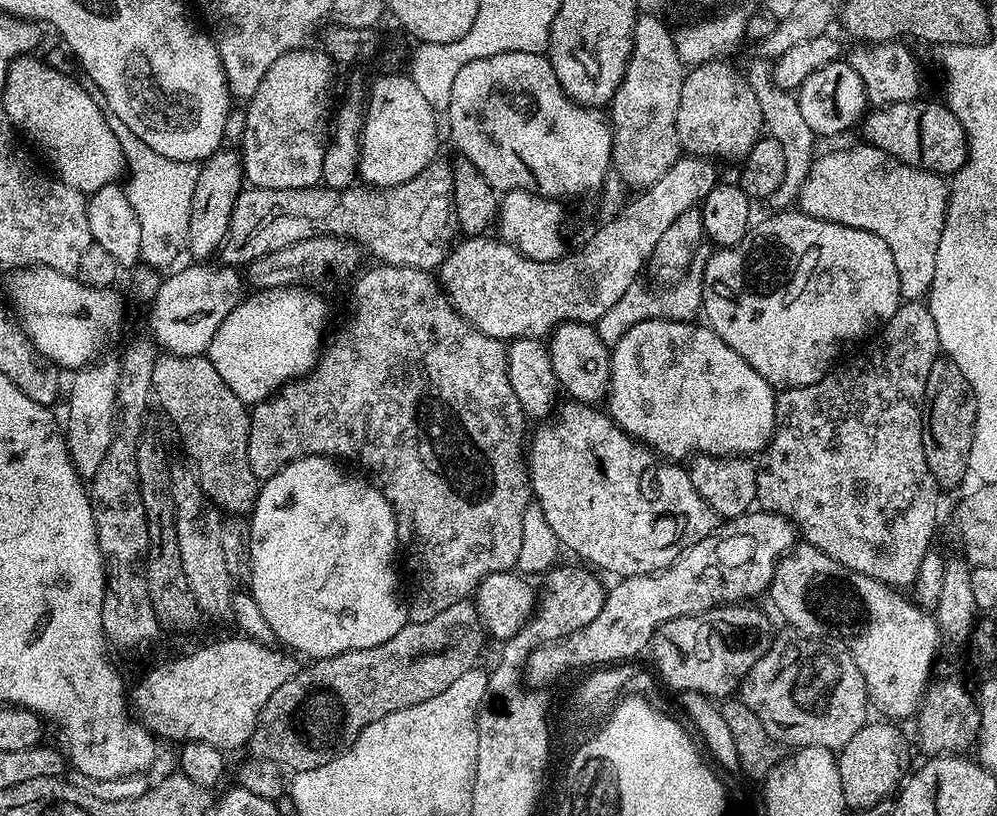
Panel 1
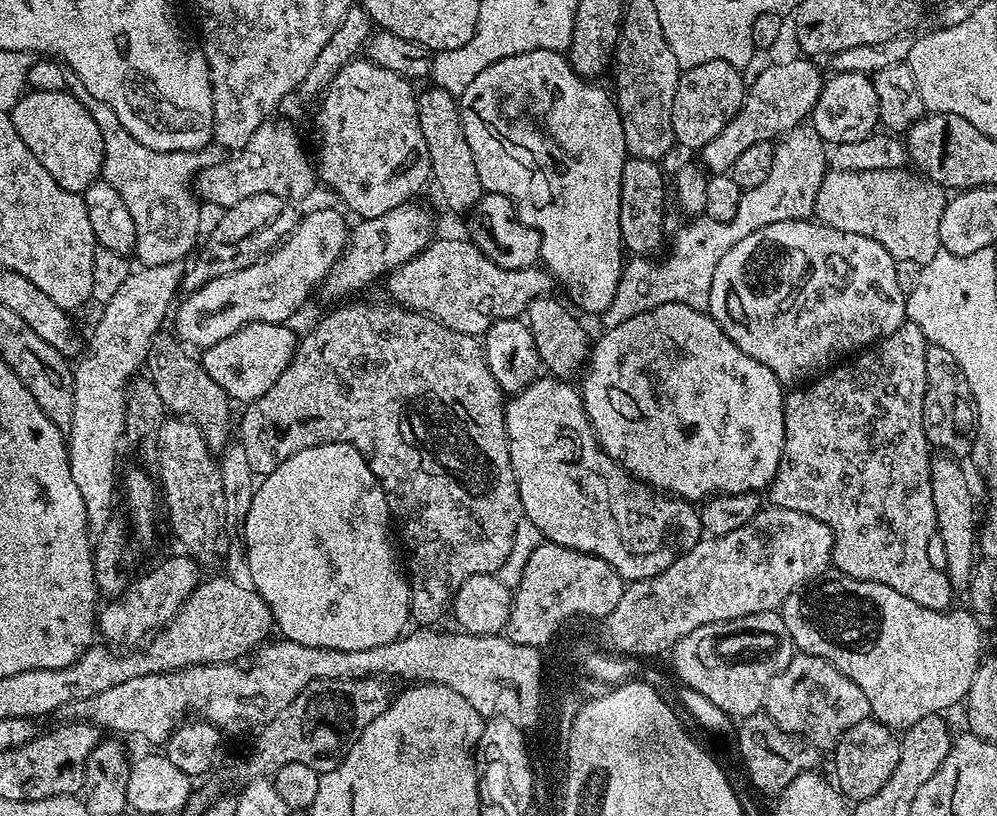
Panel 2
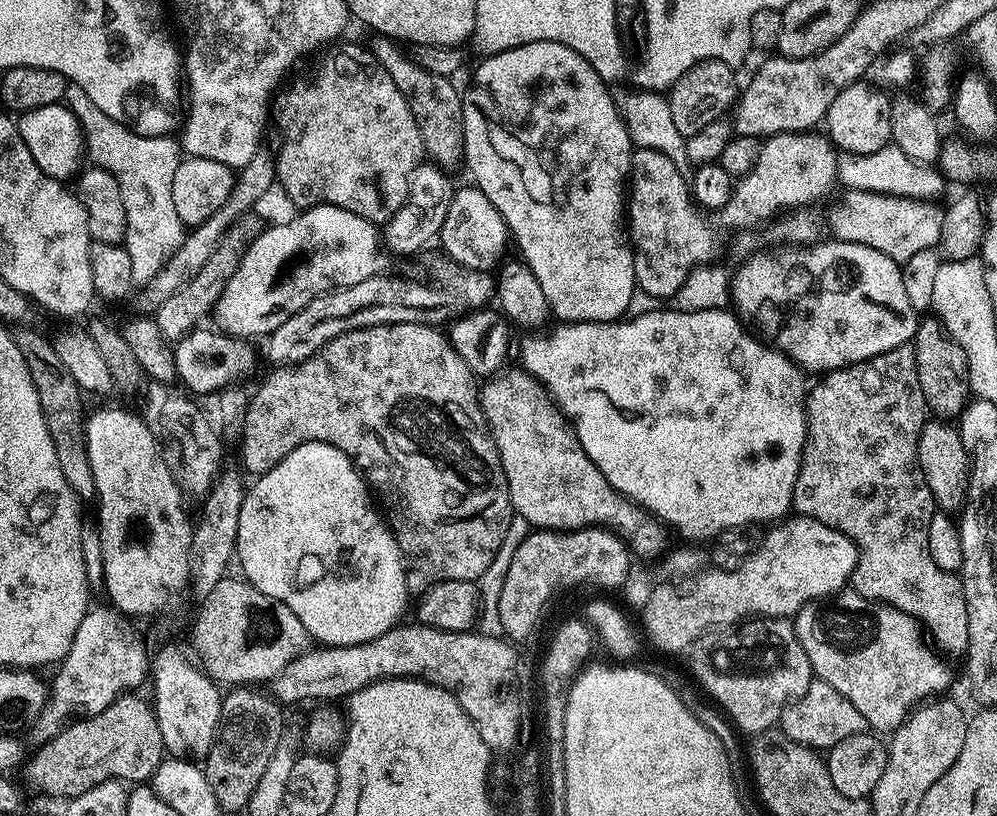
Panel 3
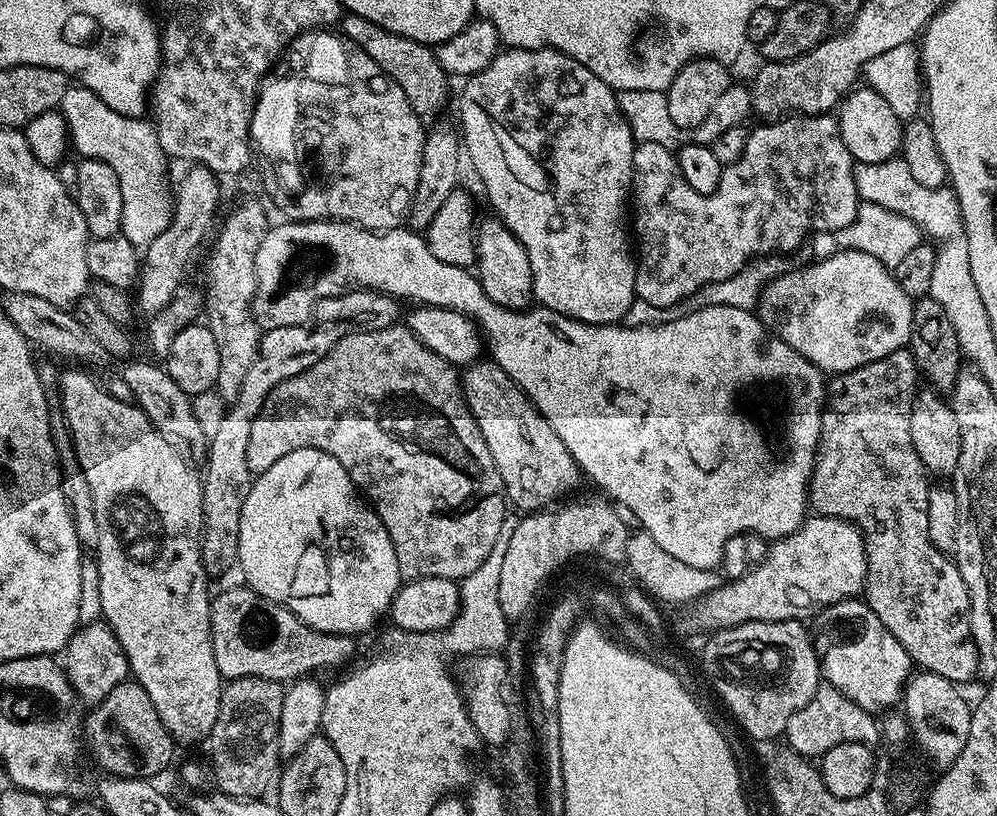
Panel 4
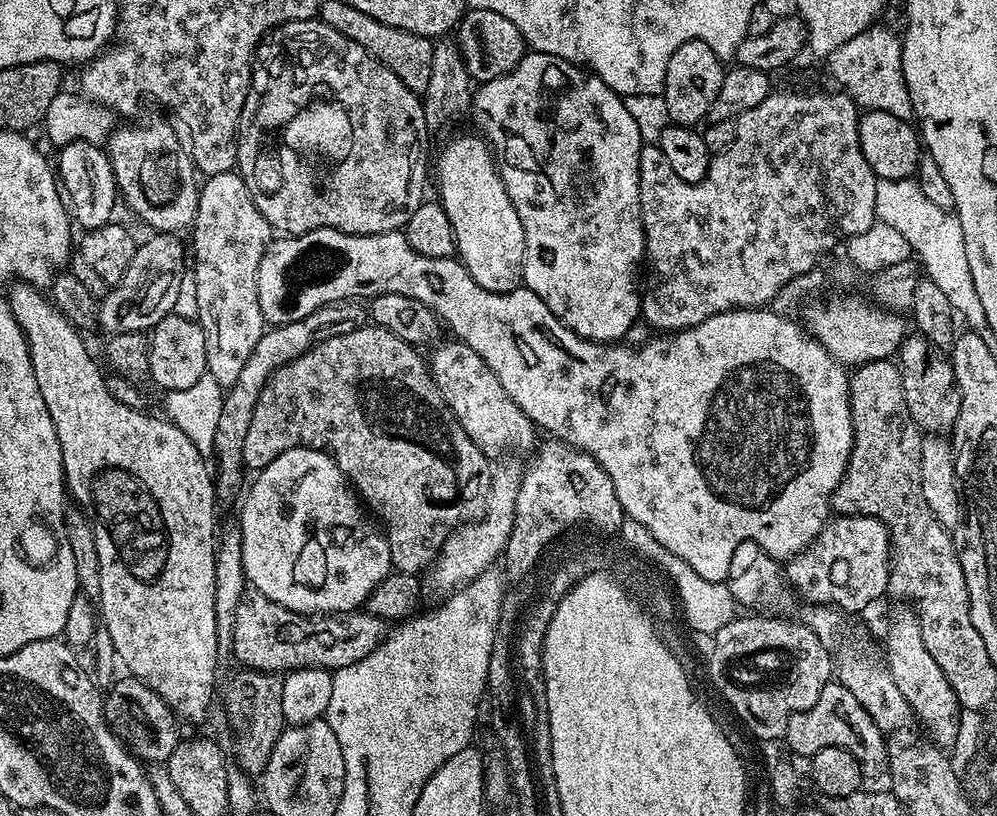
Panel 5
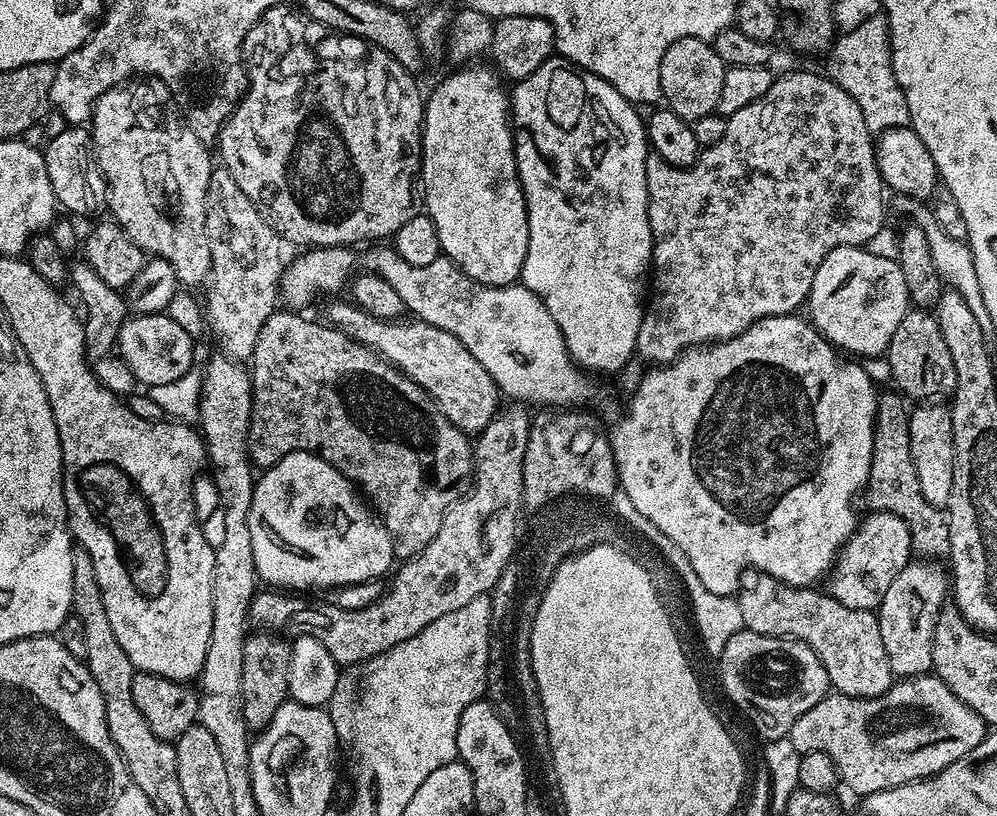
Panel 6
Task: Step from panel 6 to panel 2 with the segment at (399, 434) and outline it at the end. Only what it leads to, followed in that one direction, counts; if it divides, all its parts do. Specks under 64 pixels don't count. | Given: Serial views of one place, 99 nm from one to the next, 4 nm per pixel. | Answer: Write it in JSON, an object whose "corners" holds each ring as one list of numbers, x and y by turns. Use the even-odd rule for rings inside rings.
{"corners":[[344,302,344,305,342,305,342,306,341,306,341,308,336,308,336,309,334,309,334,310,333,310,333,312,328,312,328,313,326,313,326,314,325,314,325,316,324,316,324,317,322,317,322,318,321,318,321,320,320,320,320,321,318,321,318,322,317,322,317,324,316,324,316,325,314,325,314,326,313,326,313,328,312,328,312,329,310,329,310,330,309,330,309,332,308,332,308,333,306,333,306,334,305,334,305,336,303,336,303,335,301,335,301,336,300,336,300,337,299,337,299,340,298,340,298,343,297,343,297,345,296,345,296,353,295,353,295,354,294,354,294,355,293,355,293,356,292,356,292,361,291,361,291,362,290,362,290,363,289,363,289,364,288,364,288,365,287,365,287,366,286,366,286,370,282,370,282,374,278,374,278,382,274,382,274,386,270,386,270,390,266,390,266,394,262,394,262,395,261,395,261,396,260,396,260,397,259,397,259,398,257,398,257,400,254,400,254,401,251,401,251,403,249,403,249,404,248,404,248,405,247,405,247,407,245,407,245,408,248,408,248,409,246,409,246,410,245,410,245,412,244,412,244,417,242,417,242,418,241,418,241,420,240,420,240,417,239,417,239,420,238,420,238,441,239,441,239,442,240,442,240,443,241,443,241,444,242,444,242,447,243,447,243,449,245,449,245,450,246,450,246,455,247,455,247,461,248,461,248,462,250,462,250,470,251,470,251,471,252,471,252,473,254,473,254,474,255,474,255,475,256,475,256,476,257,476,257,477,260,477,260,478,263,478,263,477,266,477,266,476,269,476,269,475,270,475,270,473,272,473,272,472,273,472,273,471,274,471,274,470,278,470,278,466,282,466,282,462,286,462,286,458,290,458,290,457,291,457,291,456,293,456,293,455,294,455,294,454,298,454,298,453,299,453,299,452,301,452,301,451,302,451,302,450,306,450,306,449,307,449,307,448,313,448,313,447,314,447,314,446,318,446,318,445,319,445,319,444,349,444,349,445,350,445,350,446,354,446,354,447,355,447,355,448,356,448,356,449,357,449,357,450,358,450,358,451,360,451,360,453,362,453,362,454,363,454,363,456,366,456,366,457,368,457,368,465,369,465,369,466,370,466,370,470,371,470,371,471,372,471,372,472,373,472,373,474,375,474,375,475,376,475,376,481,377,481,377,482,378,482,378,483,380,483,380,485,381,485,381,486,382,486,382,490,383,490,383,491,384,491,384,496,385,496,385,497,386,497,386,499,387,499,387,500,388,500,388,511,389,511,389,513,390,513,390,516,391,516,391,519,392,519,392,520,393,520,393,521,394,521,394,524,395,524,395,527,396,527,396,524,397,524,397,526,398,526,398,527,400,527,400,540,401,540,401,542,402,542,402,543,404,543,404,548,405,548,405,550,406,550,406,551,408,551,408,568,407,568,407,564,406,564,406,579,407,579,407,581,408,581,408,587,409,587,409,590,408,590,408,610,409,610,409,613,410,613,410,620,411,620,411,623,412,623,412,624,413,624,413,625,416,625,416,626,436,626,436,625,439,625,439,624,440,624,440,623,441,623,441,622,440,622,440,621,439,621,439,620,440,620,440,619,442,619,442,618,443,618,443,616,446,616,446,613,447,613,447,612,448,612,448,611,449,611,449,609,451,609,451,607,452,607,452,599,453,599,453,598,454,598,454,594,455,594,455,593,456,593,456,591,457,591,457,590,458,590,458,586,462,586,462,582,466,582,466,578,474,578,474,574,486,574,486,573,487,573,487,572,490,572,490,573,493,573,493,574,496,574,496,573,499,573,499,571,500,571,500,567,501,567,501,566,503,566,503,564,504,564,504,563,505,563,505,562,506,562,506,558,507,558,507,557,508,557,508,555,509,555,509,554,510,554,510,546,512,546,512,545,513,545,513,544,514,544,514,530,518,530,518,522,519,522,519,521,520,521,520,520,521,520,521,519,522,519,522,517,523,517,523,514,524,514,524,507,523,507,523,506,522,506,522,498,521,498,521,497,520,497,520,495,519,495,519,494,518,494,518,482,517,482,517,481,516,481,516,475,515,475,515,474,514,474,514,470,513,470,513,469,512,469,512,465,511,465,511,464,510,464,510,454,509,454,509,453,508,453,508,435,507,435,507,434,506,434,506,426,505,426,505,425,504,425,504,405,505,405,505,403,506,403,506,396,505,396,505,393,503,393,503,392,501,392,501,391,500,391,500,387,499,387,499,386,498,386,498,382,497,382,497,381,496,381,496,379,495,379,495,378,494,378,494,374,490,374,490,368,489,368,489,367,488,367,488,366,486,366,486,358,485,358,485,357,484,357,484,349,483,349,483,347,482,347,482,344,481,344,481,341,480,341,480,340,479,340,479,339,477,339,477,337,475,337,475,336,467,336,467,335,466,335,466,334,458,334,458,330,450,330,450,329,449,329,449,328,447,328,447,327,446,327,446,326,442,326,442,325,441,325,441,324,440,324,440,323,439,323,439,322,438,322,438,321,436,321,436,320,435,320,435,319,434,319,434,318,430,318,430,317,429,317,429,316,423,316,423,314,422,314,422,313,421,313,421,312,414,312,414,311,412,311,412,309,410,309,410,308,403,308,403,307,402,307,402,306,401,306,401,305,400,305,400,304,398,304,398,303,395,303,395,302,387,302,387,303,388,303,388,304,346,304,346,303,350,303,350,302]]}

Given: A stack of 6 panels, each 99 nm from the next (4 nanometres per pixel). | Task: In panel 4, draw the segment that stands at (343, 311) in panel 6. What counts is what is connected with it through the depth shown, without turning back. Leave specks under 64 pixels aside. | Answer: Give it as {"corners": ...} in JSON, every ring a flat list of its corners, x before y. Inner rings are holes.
{"corners":[[481,358,475,364,467,365,462,372,462,391,464,405,470,410,470,414,476,420,478,430,494,457,494,466,498,474,502,474,504,494,509,501,512,500,520,510,539,510,561,498,567,497,572,487,582,480,582,469,576,465,576,459,566,450,562,438,554,434,550,428,550,422,539,412,532,401,518,385,498,365,493,364,491,359]]}

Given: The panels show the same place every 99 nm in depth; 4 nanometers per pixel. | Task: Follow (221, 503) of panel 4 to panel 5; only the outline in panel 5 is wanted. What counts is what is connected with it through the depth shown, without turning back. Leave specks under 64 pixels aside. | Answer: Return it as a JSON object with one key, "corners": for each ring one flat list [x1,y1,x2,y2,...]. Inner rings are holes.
{"corners":[[341,302,329,304,327,308,319,308,314,314,302,318,298,322,278,324,269,327,258,338,258,346,254,346,254,354,246,360,246,366,238,374,238,382,227,389,222,415,218,418,218,431,214,434,214,483,216,494,221,501,232,500,240,483,244,480,246,469,242,458,242,445,246,443,246,434,250,430,250,418,266,382,282,366,297,360,302,354,312,351,319,341,326,338,338,338,338,334,350,334,350,330,358,330,369,323,370,316,367,311,359,308,356,302]]}

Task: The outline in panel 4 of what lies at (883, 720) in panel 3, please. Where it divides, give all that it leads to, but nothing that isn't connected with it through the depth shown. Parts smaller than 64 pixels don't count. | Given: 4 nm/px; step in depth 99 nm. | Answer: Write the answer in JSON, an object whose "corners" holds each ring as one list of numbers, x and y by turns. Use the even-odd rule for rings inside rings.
{"corners":[[852,597,844,600,838,612,850,618,862,618,862,634,856,644,846,644,844,648,832,648,826,656,826,664,821,668,823,679,846,694,855,704,873,714,895,707,903,697,903,690,914,670,912,657,888,629,867,601]]}

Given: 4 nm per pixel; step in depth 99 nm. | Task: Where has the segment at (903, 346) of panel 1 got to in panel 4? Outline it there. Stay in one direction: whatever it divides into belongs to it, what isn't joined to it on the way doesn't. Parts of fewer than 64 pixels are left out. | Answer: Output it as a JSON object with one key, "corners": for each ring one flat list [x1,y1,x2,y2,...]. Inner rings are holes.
{"corners":[[907,347,894,350,894,354,886,354,886,358,878,358,878,362,870,362,866,366,858,366,849,372,841,372,831,377,826,388,826,407,820,431,820,447,816,453,816,464,812,468,812,480,808,483,808,499,811,507,821,516,833,516,839,520,849,520,864,533,868,573,864,579,863,599,874,610,885,628,902,644,912,657,915,665,925,672,942,674,942,678,951,680,957,686,964,686,967,680,977,679,980,670,980,649,972,637,972,619,970,618,970,594,966,590,966,582,962,582,962,574,958,570,955,559,935,548,930,540,929,519,927,518,927,498,930,489,930,473,922,466,914,446,910,442,910,414,916,401,918,385,918,369,916,357]]}

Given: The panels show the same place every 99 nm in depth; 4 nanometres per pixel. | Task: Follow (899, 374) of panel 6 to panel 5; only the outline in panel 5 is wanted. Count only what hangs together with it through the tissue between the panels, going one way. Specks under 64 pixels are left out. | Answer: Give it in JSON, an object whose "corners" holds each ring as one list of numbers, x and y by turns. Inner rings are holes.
{"corners":[[908,334,900,345,898,363,902,374,902,391,906,393,906,407,921,433,951,433,956,427,958,410,962,406,951,359,941,349,934,347,925,336]]}

